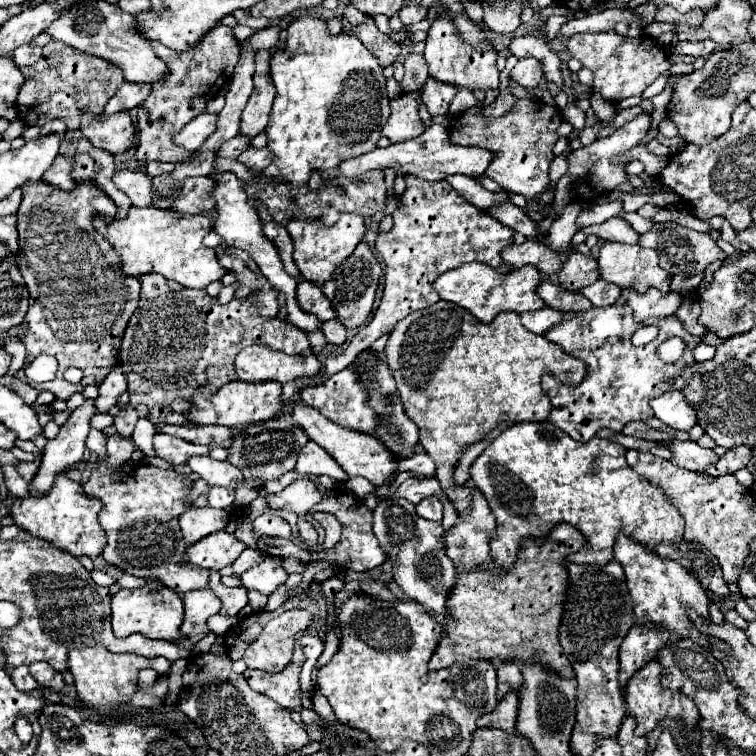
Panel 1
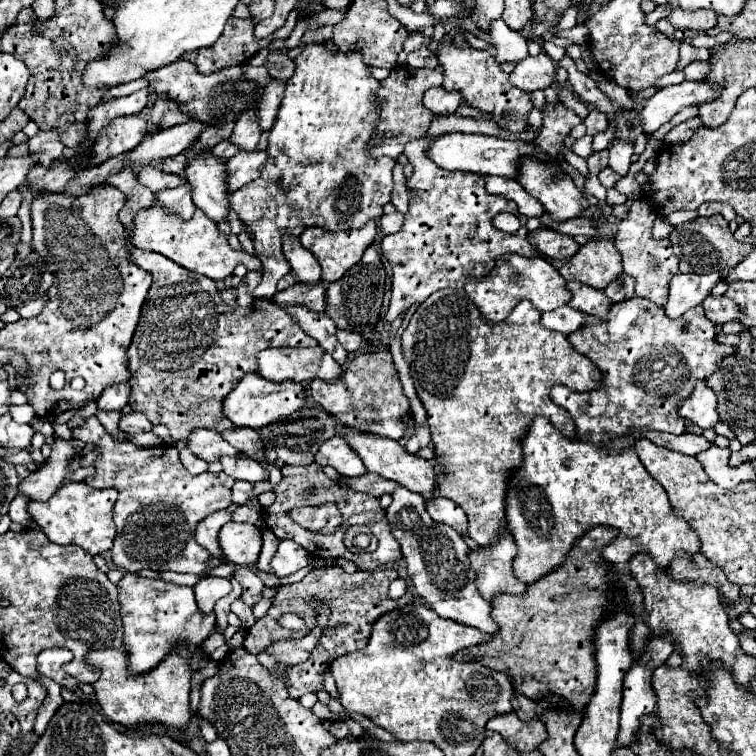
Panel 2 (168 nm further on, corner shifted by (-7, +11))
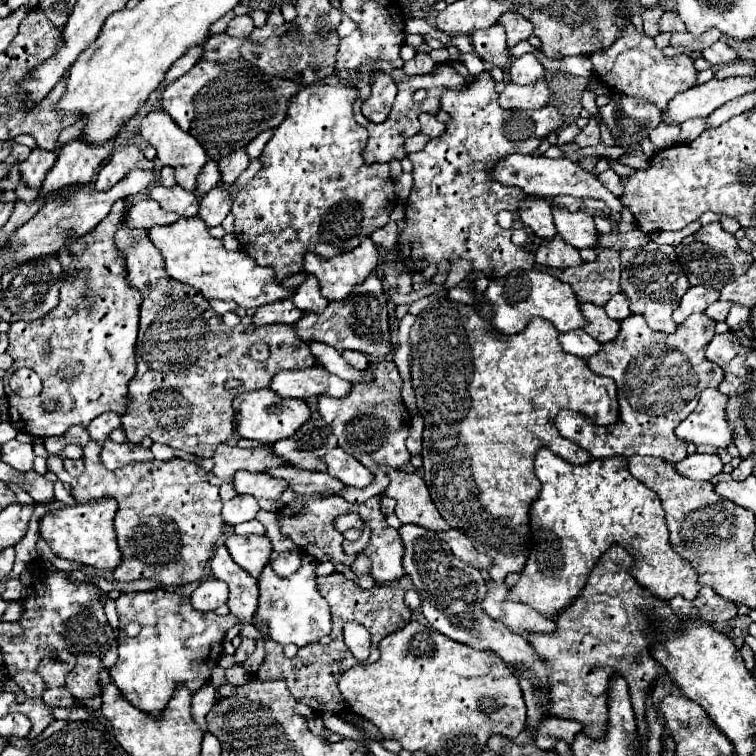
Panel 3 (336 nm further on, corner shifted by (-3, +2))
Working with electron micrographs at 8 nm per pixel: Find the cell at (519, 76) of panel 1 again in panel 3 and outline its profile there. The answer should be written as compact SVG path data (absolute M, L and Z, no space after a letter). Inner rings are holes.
M539 80L527 86L507 84L505 90L499 94L499 106L507 110L539 110L547 106L547 100L549 100L547 80Z

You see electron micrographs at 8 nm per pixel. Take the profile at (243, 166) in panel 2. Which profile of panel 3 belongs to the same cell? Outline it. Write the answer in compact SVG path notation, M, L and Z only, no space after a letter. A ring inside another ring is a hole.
M215 186L213 190L209 190L205 198L201 198L199 218L207 224L207 228L213 228L225 220L229 208L231 208L231 192L223 190L223 186Z

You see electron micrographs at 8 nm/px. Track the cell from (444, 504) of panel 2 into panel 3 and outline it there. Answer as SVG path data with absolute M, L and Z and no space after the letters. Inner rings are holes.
M447 530L447 532L439 532L439 536L449 544L455 558L467 562L469 566L475 566L477 570L489 570L491 568L491 558L487 558L487 554L479 554L473 548L471 540L463 532Z

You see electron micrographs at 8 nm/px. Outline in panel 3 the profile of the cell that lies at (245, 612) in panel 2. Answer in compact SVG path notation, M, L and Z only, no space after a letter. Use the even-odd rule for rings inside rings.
M243 638L241 646L239 646L237 652L235 652L235 664L237 664L237 666L243 666L243 662L253 654L253 650L255 650L255 640Z

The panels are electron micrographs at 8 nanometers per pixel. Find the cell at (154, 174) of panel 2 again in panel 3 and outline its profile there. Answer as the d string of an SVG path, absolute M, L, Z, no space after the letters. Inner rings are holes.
M153 186L149 190L149 196L153 200L157 200L161 206L165 206L165 210L169 212L177 212L183 218L193 218L197 216L199 210L199 200L195 194L183 190L181 186L173 186L173 188L165 188L165 186Z

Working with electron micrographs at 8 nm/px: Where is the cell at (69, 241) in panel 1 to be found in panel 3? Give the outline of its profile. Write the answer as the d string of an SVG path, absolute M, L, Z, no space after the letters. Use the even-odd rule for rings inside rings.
M125 200L113 204L109 216L89 234L79 236L73 242L67 242L63 250L59 250L59 262L67 272L67 280L61 286L61 302L55 310L45 314L35 322L13 322L7 332L9 345L7 352L13 358L13 368L33 368L43 380L43 392L35 398L21 398L9 394L9 420L11 424L25 434L47 438L47 436L63 436L71 426L79 424L83 428L89 426L103 412L115 412L123 416L127 412L127 384L137 372L135 362L135 342L137 342L137 326L139 326L139 290L131 288L127 280L125 260L119 256L119 248L115 246L115 232L121 224L125 212ZM45 348L51 348L49 356L43 356ZM57 398L57 412L43 412L43 400Z

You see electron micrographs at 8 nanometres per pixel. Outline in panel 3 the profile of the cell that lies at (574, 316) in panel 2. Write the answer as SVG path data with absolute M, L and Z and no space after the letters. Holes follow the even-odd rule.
M573 330L569 334L559 334L559 340L561 340L563 350L575 356L581 356L581 358L591 358L595 352L599 352L599 346L601 346L585 330Z

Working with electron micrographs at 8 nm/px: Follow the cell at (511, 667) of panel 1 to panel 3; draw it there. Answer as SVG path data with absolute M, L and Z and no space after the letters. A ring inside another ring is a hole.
M549 718L537 732L535 732L535 746L541 750L555 750L557 740L565 740L567 744L573 742L575 734L583 730L583 724L575 720L561 720L561 718Z

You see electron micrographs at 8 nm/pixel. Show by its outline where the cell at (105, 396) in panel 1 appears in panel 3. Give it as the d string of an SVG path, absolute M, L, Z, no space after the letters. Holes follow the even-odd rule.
M105 412L101 414L99 418L95 418L91 424L89 424L89 438L103 444L109 434L115 430L115 428L121 428L121 418L115 414L115 412Z

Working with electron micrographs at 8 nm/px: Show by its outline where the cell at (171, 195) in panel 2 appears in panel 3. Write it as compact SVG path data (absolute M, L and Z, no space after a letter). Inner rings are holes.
M141 200L129 208L125 216L125 224L129 228L149 230L151 226L157 226L157 224L171 224L177 218L179 216L175 212L163 210L155 200Z

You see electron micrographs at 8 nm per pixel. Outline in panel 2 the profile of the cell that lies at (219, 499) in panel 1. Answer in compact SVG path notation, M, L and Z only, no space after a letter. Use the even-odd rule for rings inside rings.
M235 481L233 489L231 489L231 493L233 493L233 503L235 503L235 505L247 503L247 501L251 499L251 495L253 495L251 491L253 491L253 485L251 485L251 483L247 483L247 481Z

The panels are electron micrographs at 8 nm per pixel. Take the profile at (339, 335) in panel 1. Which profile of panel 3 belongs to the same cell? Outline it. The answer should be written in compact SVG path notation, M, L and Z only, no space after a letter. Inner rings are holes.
M345 350L343 354L341 354L353 368L357 368L357 370L365 370L367 366L369 366L369 360L367 360L367 356L365 354L361 354L361 352L351 352L351 350Z

